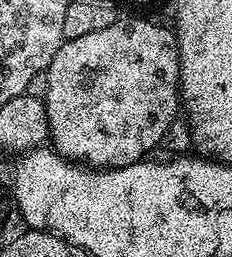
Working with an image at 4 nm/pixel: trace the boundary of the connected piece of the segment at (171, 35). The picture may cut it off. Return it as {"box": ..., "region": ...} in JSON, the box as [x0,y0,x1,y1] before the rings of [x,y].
{"box":[44,16,180,169],"region":[[[119,16],[112,27],[91,31],[81,39],[63,41],[44,80],[49,144],[54,152],[91,169],[119,169],[131,165],[153,154],[150,152],[165,139],[178,109],[180,113],[180,59],[175,30],[142,17]]]}

